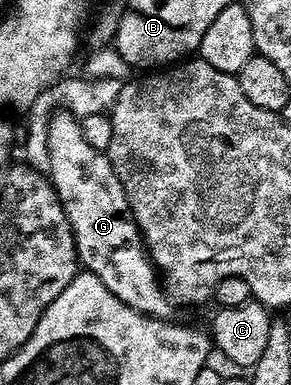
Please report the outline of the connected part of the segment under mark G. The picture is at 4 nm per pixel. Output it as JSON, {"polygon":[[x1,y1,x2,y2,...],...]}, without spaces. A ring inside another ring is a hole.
{"polygon":[[63,108,57,111,46,122,46,157,52,187,56,189,70,220,79,265,87,273,98,276,98,280,102,280,102,284,106,284,106,288,114,292,114,296,118,296,118,300,122,300,139,314,171,319,173,299,162,288,158,271,149,259,136,221,132,219,126,192,107,153,86,144,80,119,75,114]]}

